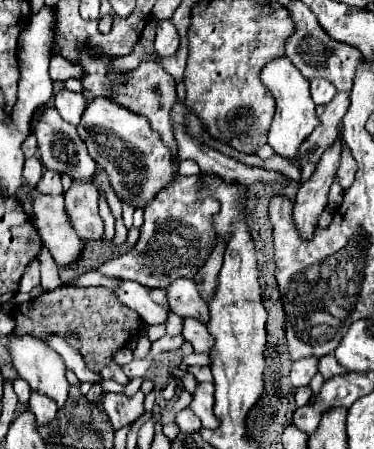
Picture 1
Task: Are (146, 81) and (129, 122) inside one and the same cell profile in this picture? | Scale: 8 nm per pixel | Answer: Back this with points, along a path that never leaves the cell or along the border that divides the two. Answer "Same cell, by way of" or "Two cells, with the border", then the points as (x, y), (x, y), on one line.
Two cells, with the border (112, 98), (113, 101), (116, 101), (124, 108), (130, 109), (133, 113), (148, 117), (152, 128), (157, 133), (160, 133), (161, 139), (164, 142)

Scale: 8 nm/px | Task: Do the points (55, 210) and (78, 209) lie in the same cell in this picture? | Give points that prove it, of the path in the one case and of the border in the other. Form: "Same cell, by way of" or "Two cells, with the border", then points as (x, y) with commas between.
Two cells, with the border (64, 194), (65, 207), (69, 214), (71, 225), (86, 240)

